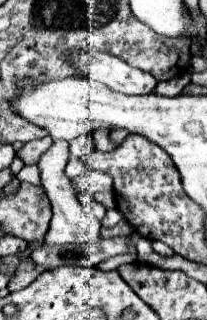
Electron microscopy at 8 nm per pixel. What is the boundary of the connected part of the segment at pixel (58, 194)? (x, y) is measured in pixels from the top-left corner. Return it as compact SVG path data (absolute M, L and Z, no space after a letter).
M54 140L54 144L40 156L38 160L38 168L40 168L40 178L42 178L42 186L50 198L52 204L52 222L50 222L50 230L44 238L44 244L48 246L60 246L60 244L100 244L102 236L98 230L100 220L96 220L94 216L88 216L82 210L82 204L78 202L70 180L64 174L64 168L68 164L68 142L66 140Z

